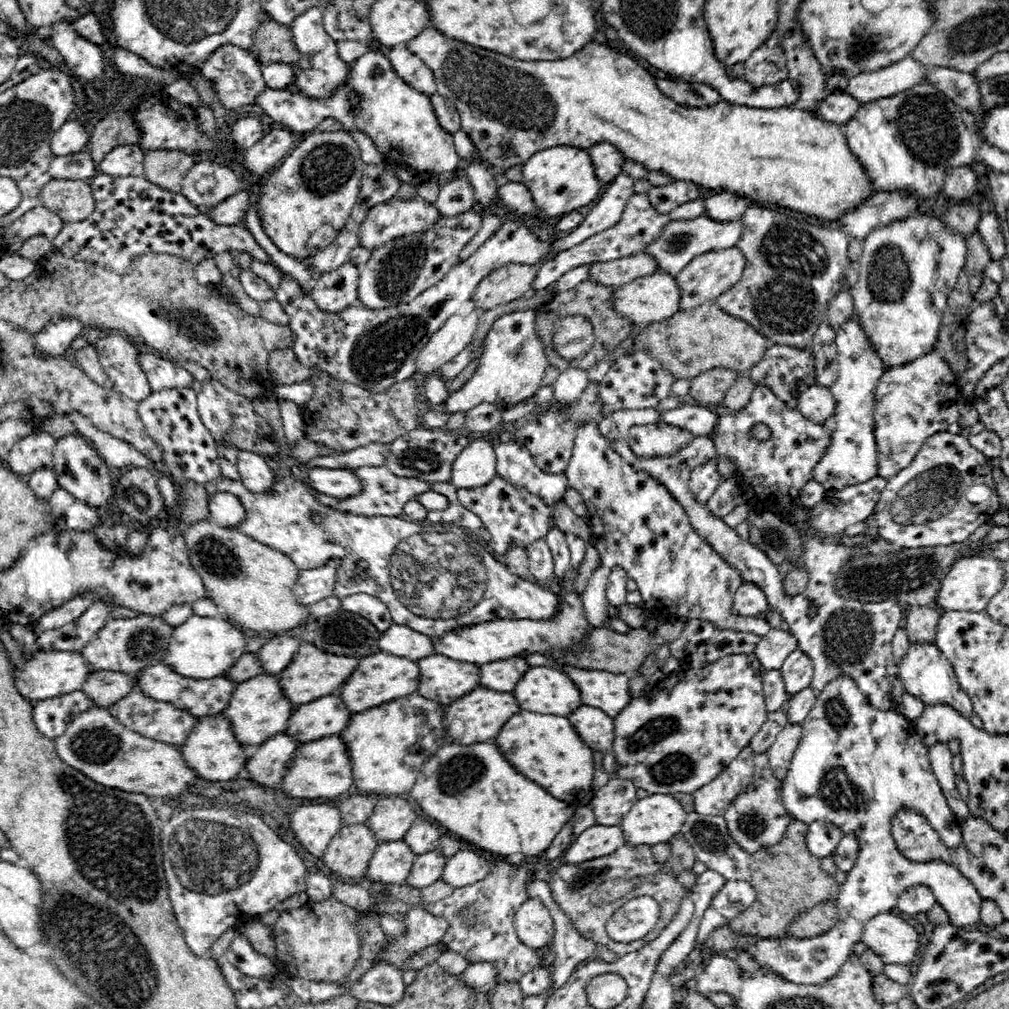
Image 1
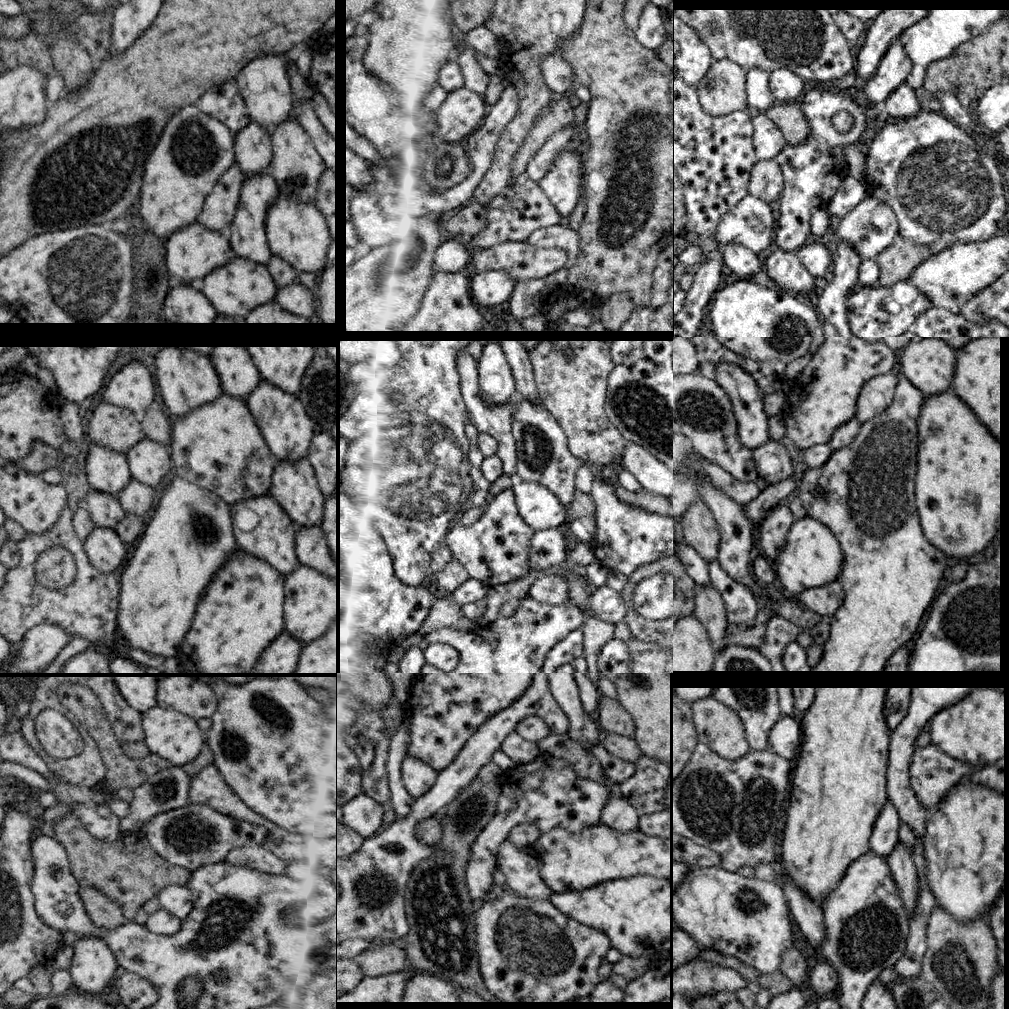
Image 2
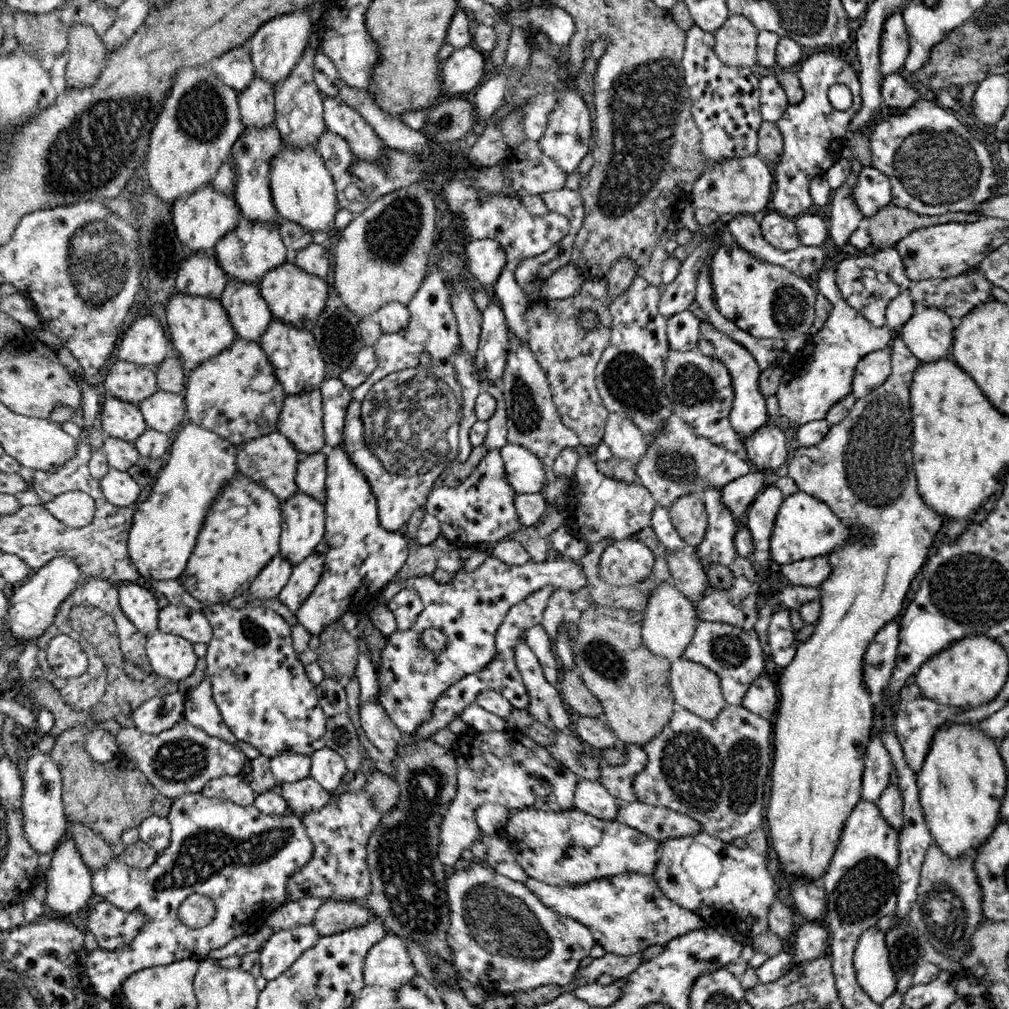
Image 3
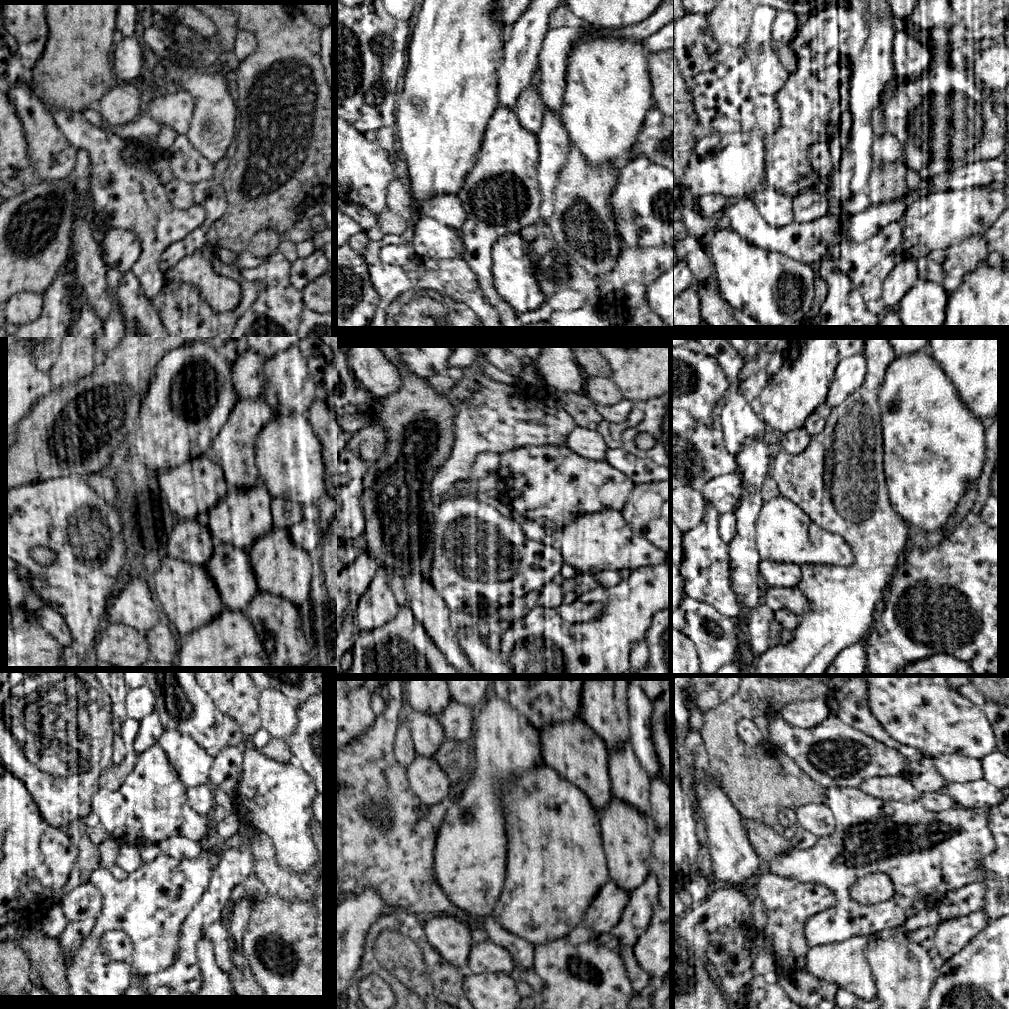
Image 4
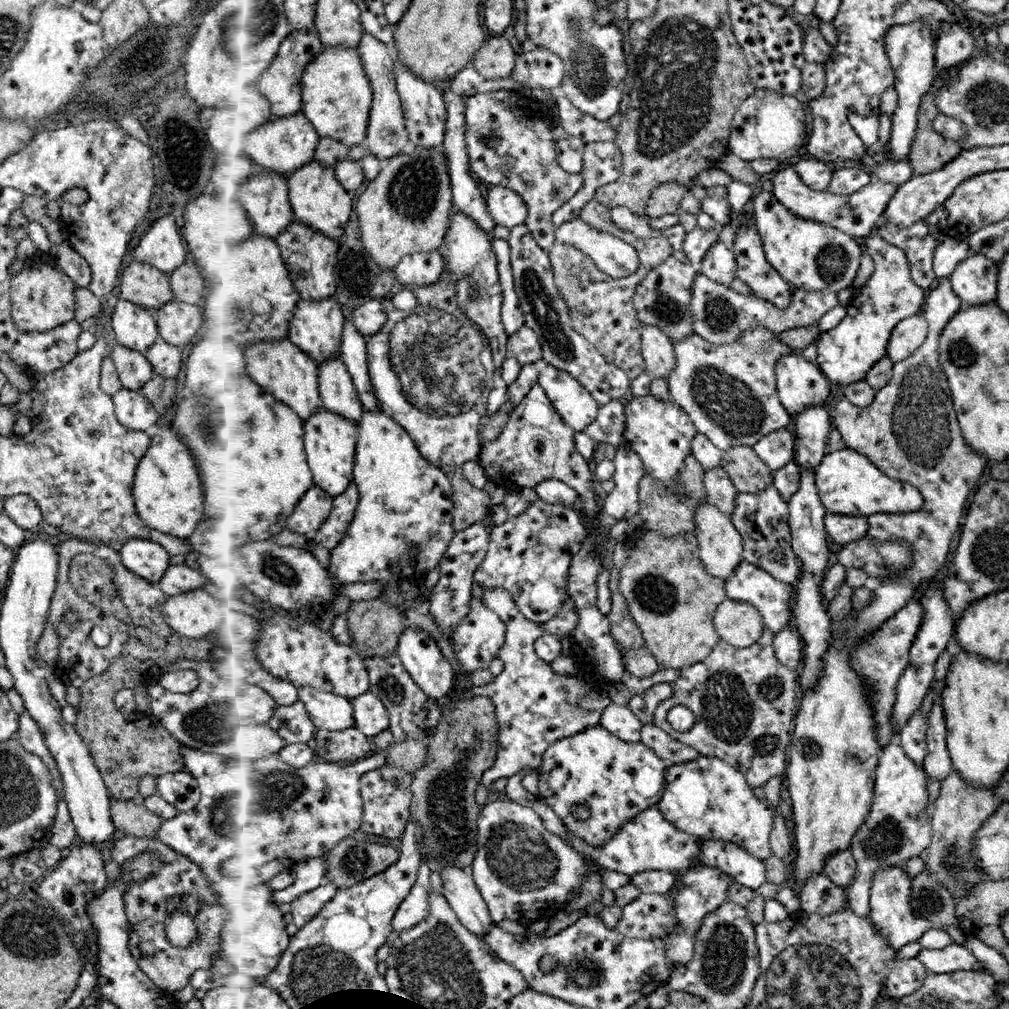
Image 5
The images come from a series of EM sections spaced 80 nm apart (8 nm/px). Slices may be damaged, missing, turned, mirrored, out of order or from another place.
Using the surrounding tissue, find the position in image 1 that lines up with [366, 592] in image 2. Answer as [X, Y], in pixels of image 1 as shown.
[554, 643]

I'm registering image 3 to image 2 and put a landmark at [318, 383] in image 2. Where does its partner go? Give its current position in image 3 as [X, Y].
[333, 325]

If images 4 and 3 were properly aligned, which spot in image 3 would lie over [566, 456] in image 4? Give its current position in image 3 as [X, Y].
[572, 814]

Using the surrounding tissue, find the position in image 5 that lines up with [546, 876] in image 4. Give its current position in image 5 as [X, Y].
[246, 484]

